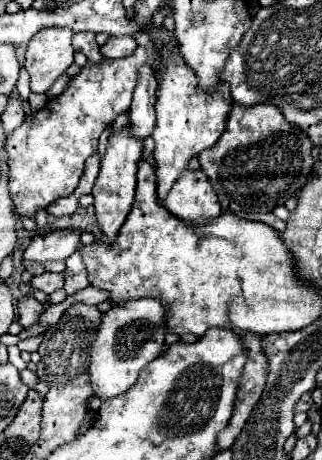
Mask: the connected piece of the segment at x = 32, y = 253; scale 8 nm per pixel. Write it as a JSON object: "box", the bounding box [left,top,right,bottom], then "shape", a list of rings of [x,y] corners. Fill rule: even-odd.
{"box":[23,230,79,262],"shape":[[[53,230],[35,236],[23,254],[23,260],[47,262],[47,260],[67,260],[79,248],[79,230]]]}

